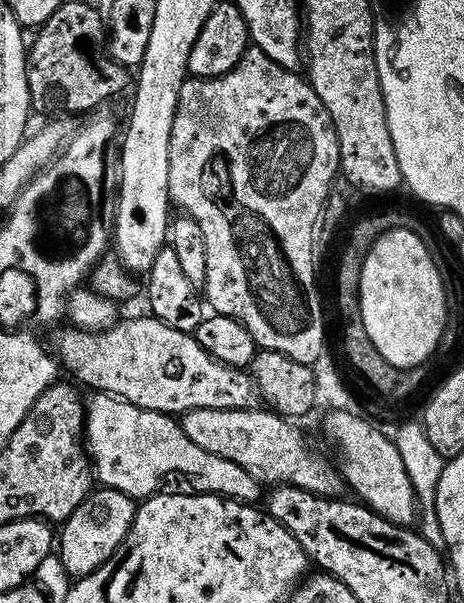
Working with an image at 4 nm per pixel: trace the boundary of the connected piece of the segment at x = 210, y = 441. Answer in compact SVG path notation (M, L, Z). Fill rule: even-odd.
M193 409L184 411L181 426L185 437L193 445L201 445L205 453L217 453L225 461L233 461L260 485L300 487L314 495L339 497L344 494L343 476L338 470L326 467L307 448L303 435L294 427L294 422L270 410L262 409Z

